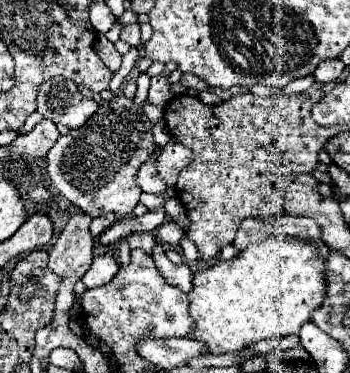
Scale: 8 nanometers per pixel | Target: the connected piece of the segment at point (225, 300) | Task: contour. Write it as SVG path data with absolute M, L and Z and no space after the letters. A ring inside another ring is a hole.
M270 236L254 246L248 246L236 258L228 262L216 262L194 274L192 290L188 292L190 316L194 318L192 340L200 340L210 354L232 354L264 338L284 338L298 334L304 322L310 320L310 312L320 308L326 296L324 258L330 248L324 242L286 240L286 236Z

